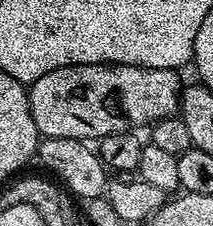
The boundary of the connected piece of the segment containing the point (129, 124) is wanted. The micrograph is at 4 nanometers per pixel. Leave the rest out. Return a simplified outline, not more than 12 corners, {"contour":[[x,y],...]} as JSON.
{"contour":[[72,64],[28,85],[45,138],[96,142],[178,111],[172,68]]}

